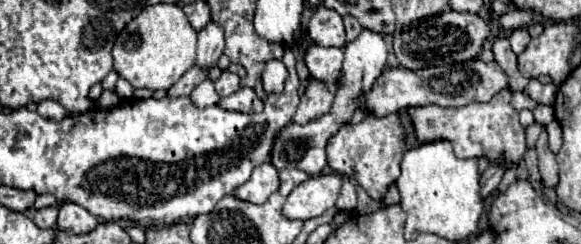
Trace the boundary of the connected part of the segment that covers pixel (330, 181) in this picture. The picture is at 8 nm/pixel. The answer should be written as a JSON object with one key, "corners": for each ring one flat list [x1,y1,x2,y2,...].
{"corners":[[336,172,310,176,288,194,284,202,284,216,290,220,308,220,322,216,328,208,334,206,340,186,342,176]]}

